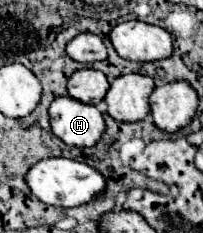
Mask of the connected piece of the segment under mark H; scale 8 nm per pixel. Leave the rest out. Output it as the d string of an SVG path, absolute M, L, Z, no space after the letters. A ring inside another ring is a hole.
M70 96L50 104L50 124L60 140L78 148L94 146L106 130L104 116L96 106L82 104Z

